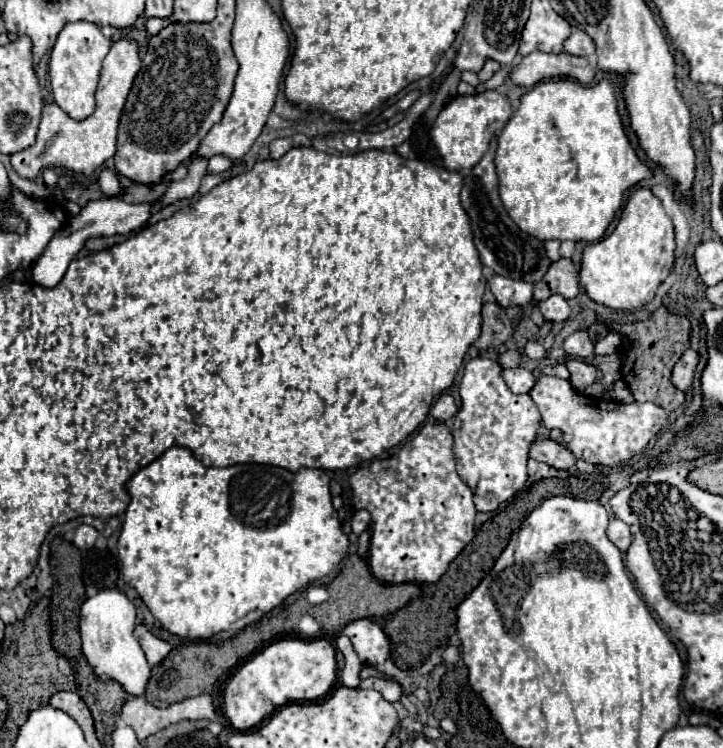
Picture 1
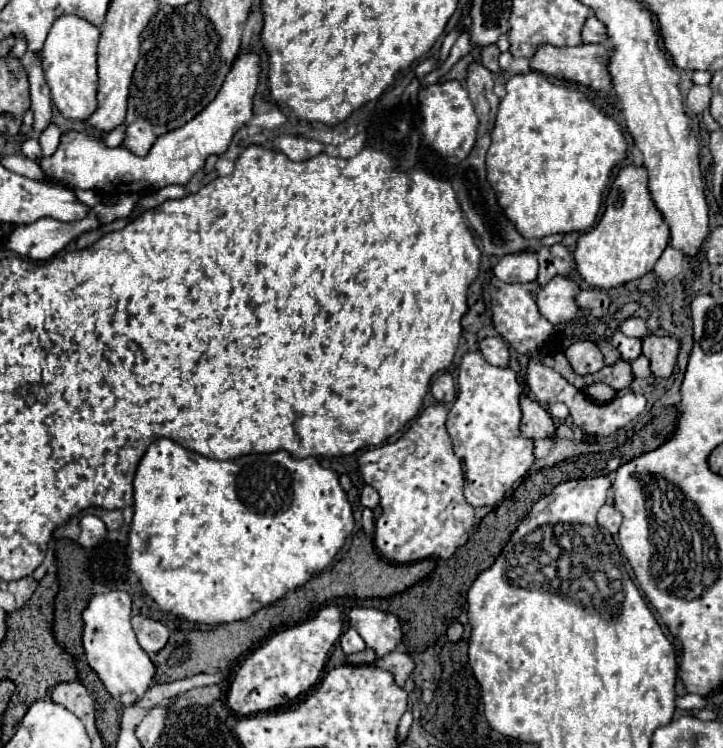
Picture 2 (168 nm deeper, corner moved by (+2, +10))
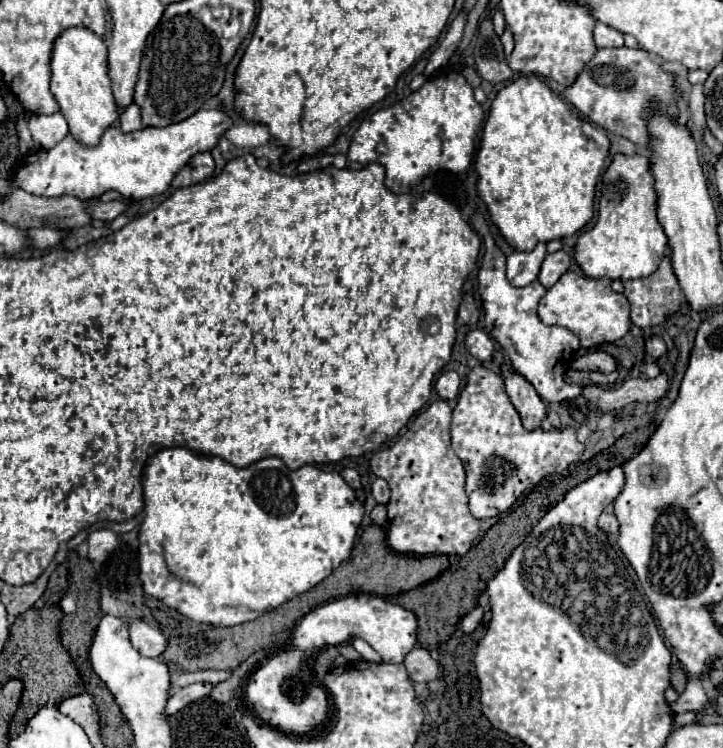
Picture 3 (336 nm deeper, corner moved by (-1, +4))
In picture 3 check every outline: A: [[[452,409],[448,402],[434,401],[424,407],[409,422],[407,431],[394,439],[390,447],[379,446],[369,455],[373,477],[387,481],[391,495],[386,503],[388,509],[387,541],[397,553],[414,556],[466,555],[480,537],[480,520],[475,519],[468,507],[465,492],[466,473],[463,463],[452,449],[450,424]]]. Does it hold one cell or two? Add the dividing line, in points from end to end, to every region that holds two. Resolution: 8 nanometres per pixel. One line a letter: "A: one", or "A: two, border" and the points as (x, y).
A: one

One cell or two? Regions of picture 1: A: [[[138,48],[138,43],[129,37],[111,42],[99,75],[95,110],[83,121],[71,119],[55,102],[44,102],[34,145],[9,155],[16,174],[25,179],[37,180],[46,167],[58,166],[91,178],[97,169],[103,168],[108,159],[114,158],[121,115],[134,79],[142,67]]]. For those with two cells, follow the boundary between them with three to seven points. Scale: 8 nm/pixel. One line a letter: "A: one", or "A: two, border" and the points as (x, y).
A: one

